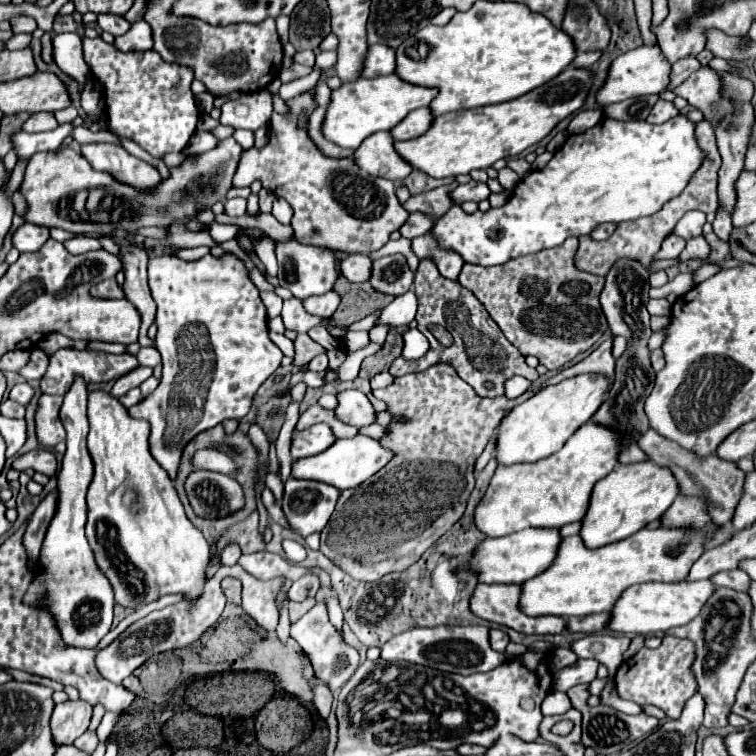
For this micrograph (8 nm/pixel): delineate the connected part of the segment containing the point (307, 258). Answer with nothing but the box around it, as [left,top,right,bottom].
[277,241,337,299]

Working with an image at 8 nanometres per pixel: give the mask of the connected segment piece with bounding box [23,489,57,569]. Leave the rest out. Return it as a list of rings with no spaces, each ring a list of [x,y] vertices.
[[[57,489],[53,493],[49,493],[39,503],[35,513],[29,517],[29,523],[27,523],[27,529],[25,529],[25,535],[23,535],[23,547],[27,551],[27,559],[29,559],[27,563],[29,563],[31,569],[33,569],[33,563],[37,563],[47,525],[53,519],[53,513],[55,513],[55,503],[57,503]]]

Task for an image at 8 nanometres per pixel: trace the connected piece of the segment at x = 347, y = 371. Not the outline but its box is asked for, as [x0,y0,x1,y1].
[337,343,381,381]

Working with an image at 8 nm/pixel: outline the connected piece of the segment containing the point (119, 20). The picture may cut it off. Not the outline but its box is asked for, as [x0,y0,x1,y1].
[97,13,131,37]

